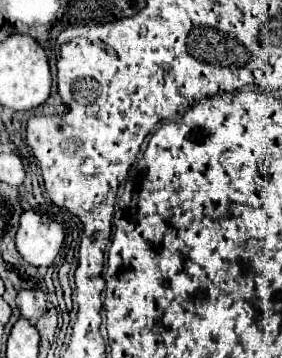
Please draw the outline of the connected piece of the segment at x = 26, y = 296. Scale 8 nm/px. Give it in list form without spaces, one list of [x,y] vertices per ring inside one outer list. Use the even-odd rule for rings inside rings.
[[[40,288],[22,290],[16,298],[16,304],[18,304],[22,316],[26,320],[34,322],[36,318],[40,318],[46,312],[46,294]]]

